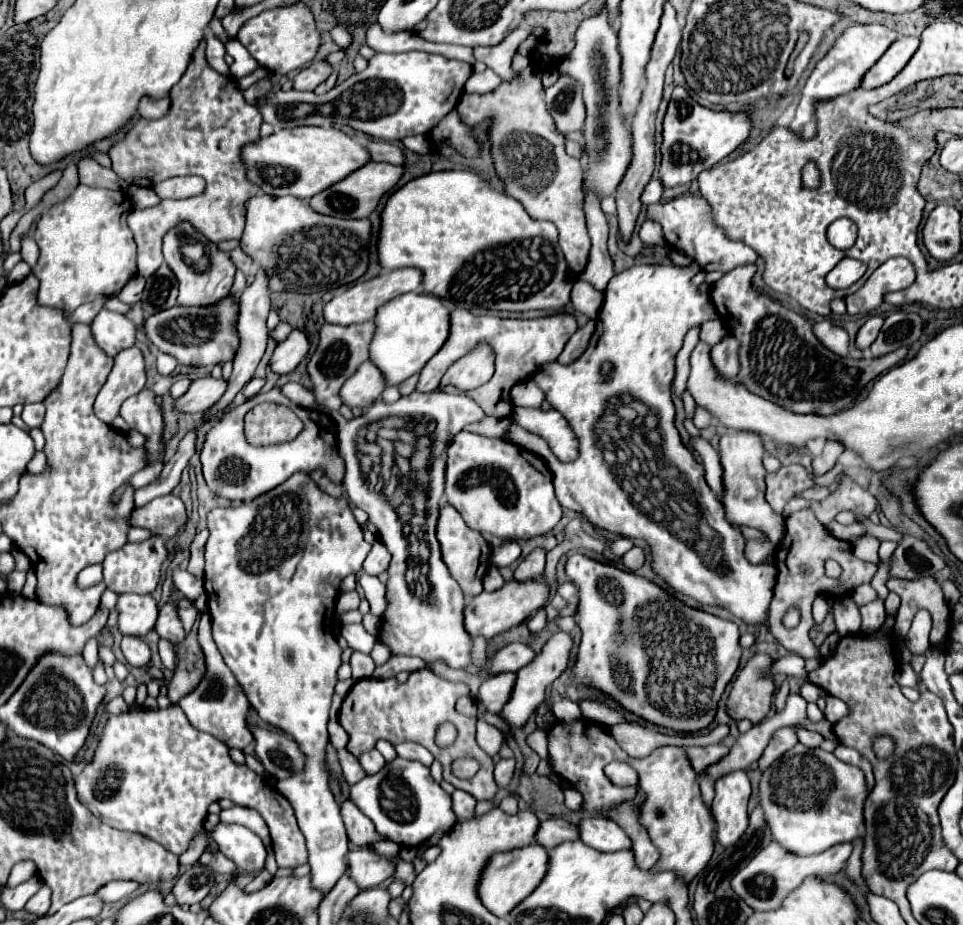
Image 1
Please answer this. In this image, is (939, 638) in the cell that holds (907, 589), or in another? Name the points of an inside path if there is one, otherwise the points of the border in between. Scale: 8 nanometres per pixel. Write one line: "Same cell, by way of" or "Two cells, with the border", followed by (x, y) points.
Same cell, by way of (940, 616)

